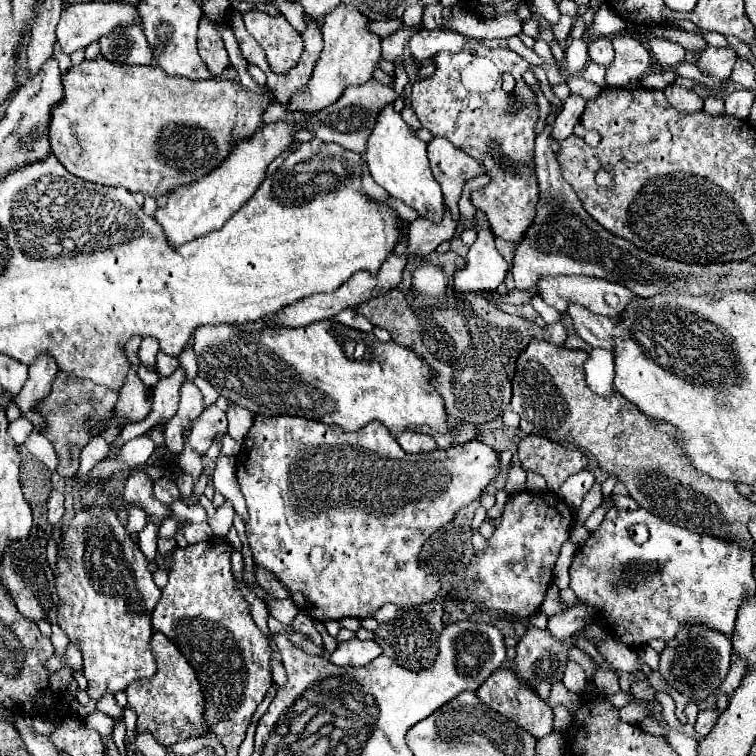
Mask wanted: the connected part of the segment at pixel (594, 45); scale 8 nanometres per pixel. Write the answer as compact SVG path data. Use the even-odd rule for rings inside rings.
M608 37L602 39L594 39L588 47L588 55L594 63L610 67L610 63L614 61L614 49L612 49L612 41Z

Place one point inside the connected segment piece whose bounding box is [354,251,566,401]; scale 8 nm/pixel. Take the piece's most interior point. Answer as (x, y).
(473, 346)

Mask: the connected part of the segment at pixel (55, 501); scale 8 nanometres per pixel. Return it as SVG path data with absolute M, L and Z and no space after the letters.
M52 489L48 499L48 521L52 527L58 527L64 519L64 495L56 489Z

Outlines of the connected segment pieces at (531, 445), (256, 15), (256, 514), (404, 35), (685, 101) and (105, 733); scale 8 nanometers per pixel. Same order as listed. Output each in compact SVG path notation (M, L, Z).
M528 435L518 443L518 459L526 471L542 475L550 491L558 491L566 477L588 465L586 457L578 449L566 449L556 441L540 435Z
M252 9L244 13L244 25L264 49L268 65L274 73L284 73L298 63L302 55L302 39L284 15L270 17L268 13Z
M256 415L254 425L250 427L244 445L240 449L238 455L238 467L236 467L236 477L240 483L240 491L246 499L248 505L248 519L246 519L246 537L252 549L252 557L256 567L262 567L266 571L270 571L290 593L290 599L300 607L302 613L306 613L308 617L312 617L314 621L338 621L344 617L354 617L354 619L364 619L364 617L374 617L374 613L386 605L386 603L394 603L394 605L424 605L430 603L438 591L440 591L440 581L438 577L426 573L420 567L420 559L418 553L424 545L424 541L438 531L440 527L444 527L446 523L450 523L456 513L470 505L472 501L476 501L482 491L486 489L486 485L498 475L498 453L484 445L482 441L468 441L462 445L452 445L450 449L436 449L432 453L416 453L410 455L406 451L402 451L402 447L398 445L398 441L390 435L390 431L374 421L368 423L366 427L354 431L354 433L346 433L342 431L342 427L338 425L326 425L320 421L310 421L304 417L292 417L292 415L278 415L278 417L266 417L266 415Z
M406 27L406 29L398 29L392 35L382 39L382 57L388 61L396 61L398 57L402 57L404 47L408 43L408 39L418 33L418 27Z
M668 85L664 89L668 103L680 113L698 113L704 111L704 99L694 89L684 89L678 85Z
M92 711L90 715L86 715L86 727L98 731L104 747L108 747L112 731L114 731L114 721L110 719L110 715L104 715L102 711Z

